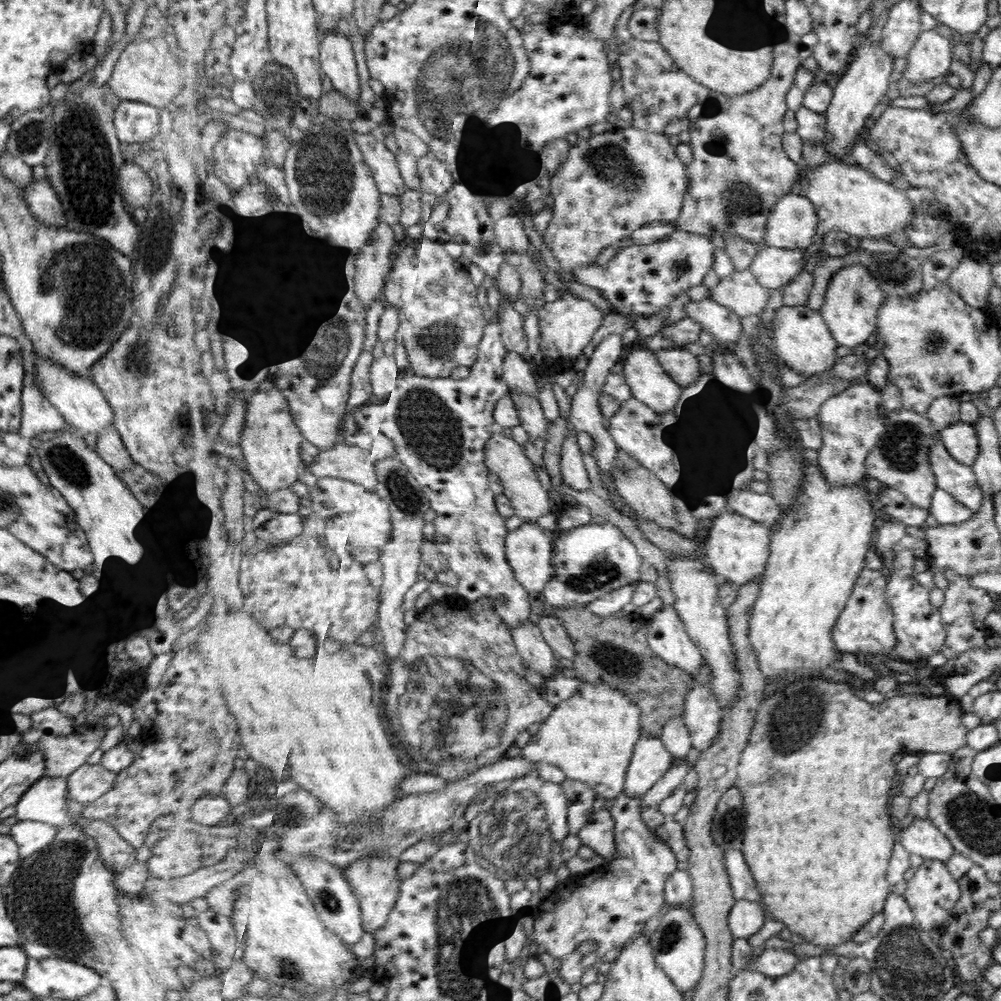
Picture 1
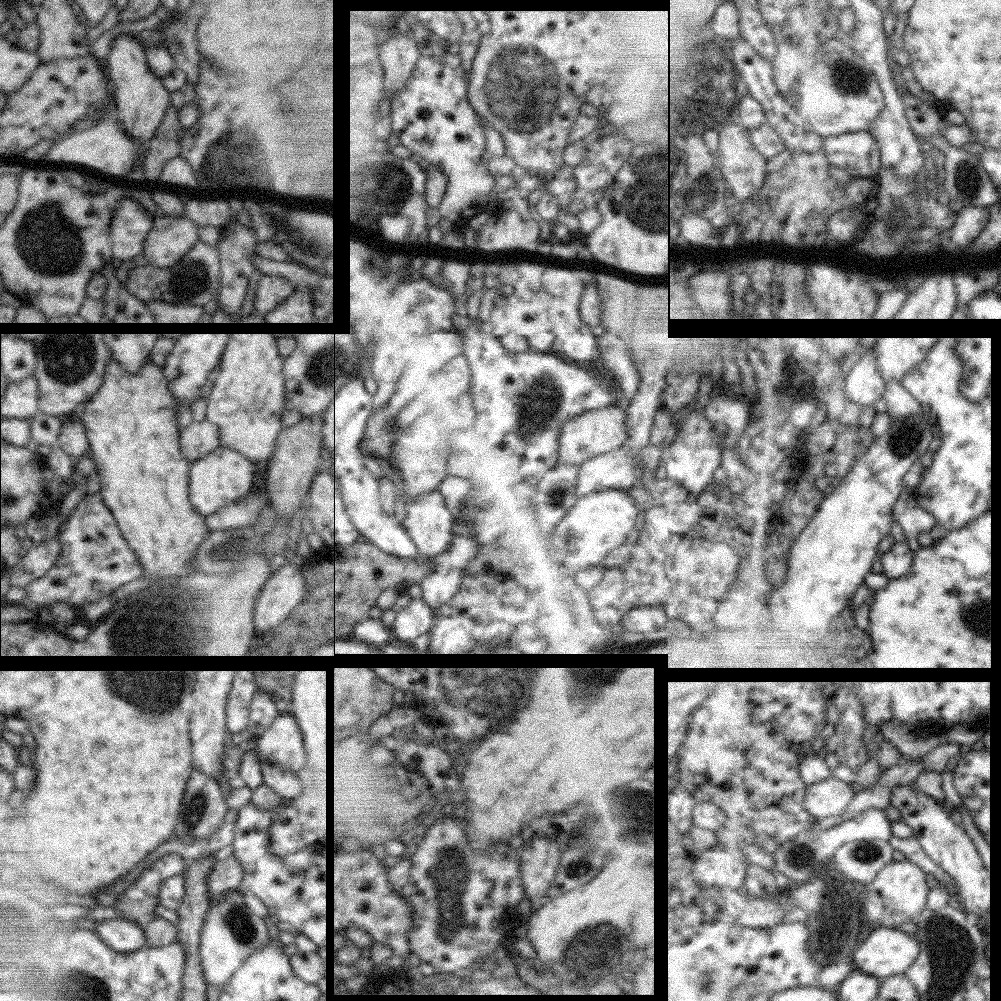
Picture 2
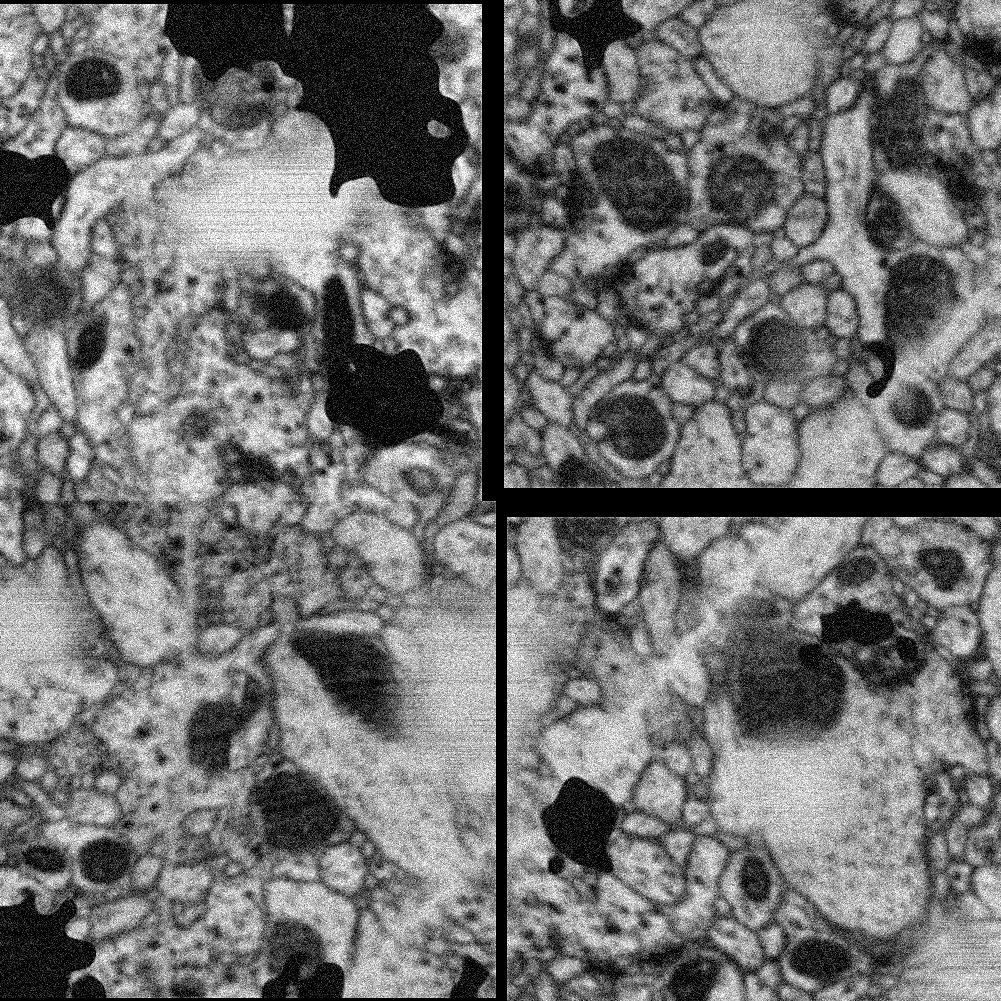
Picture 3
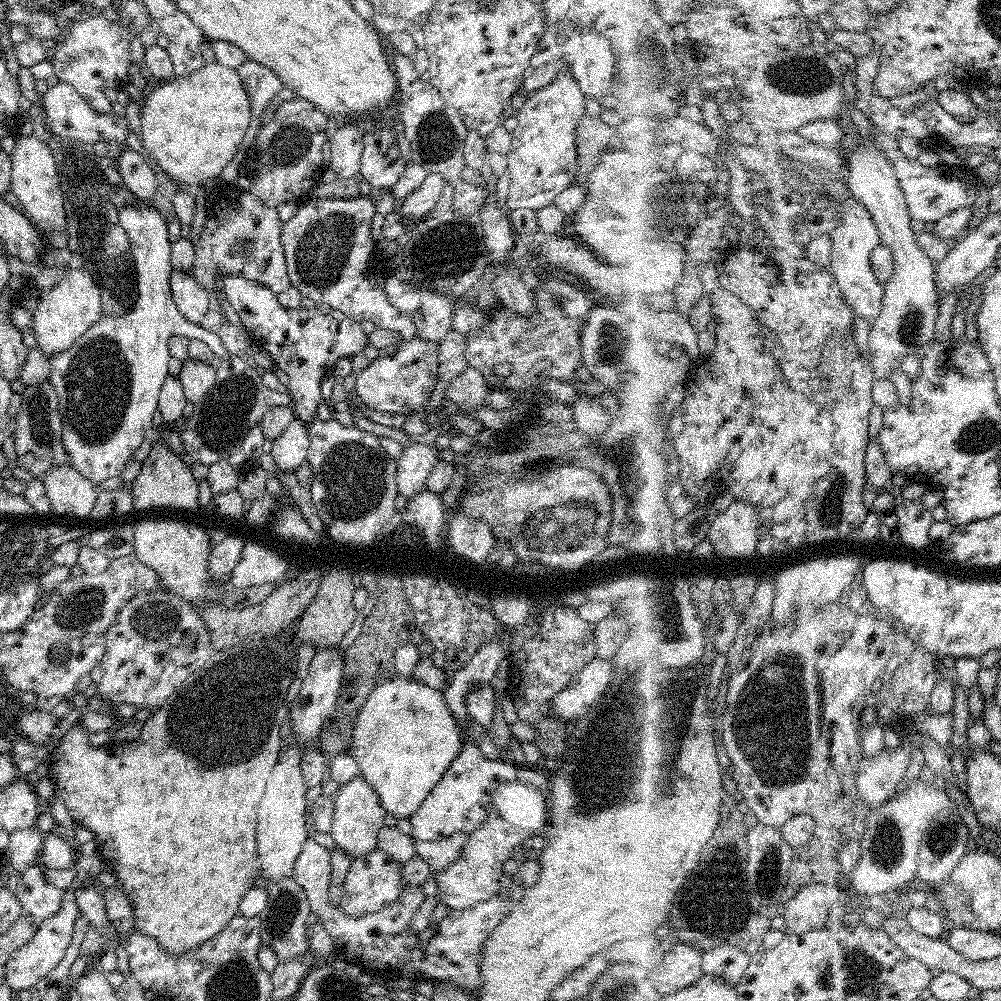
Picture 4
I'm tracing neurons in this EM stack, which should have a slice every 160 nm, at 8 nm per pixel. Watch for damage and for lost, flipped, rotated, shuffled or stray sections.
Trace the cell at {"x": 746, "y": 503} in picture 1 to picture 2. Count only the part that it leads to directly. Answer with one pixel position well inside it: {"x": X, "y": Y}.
{"x": 198, "y": 437}

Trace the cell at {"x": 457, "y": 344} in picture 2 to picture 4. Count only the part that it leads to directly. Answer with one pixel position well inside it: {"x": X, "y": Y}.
{"x": 409, "y": 471}

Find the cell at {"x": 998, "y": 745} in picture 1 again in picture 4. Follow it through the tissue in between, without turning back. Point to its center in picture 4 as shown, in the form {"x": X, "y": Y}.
{"x": 39, "y": 900}

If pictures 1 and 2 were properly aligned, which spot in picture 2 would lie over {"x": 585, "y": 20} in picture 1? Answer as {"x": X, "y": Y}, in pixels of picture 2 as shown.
{"x": 420, "y": 40}

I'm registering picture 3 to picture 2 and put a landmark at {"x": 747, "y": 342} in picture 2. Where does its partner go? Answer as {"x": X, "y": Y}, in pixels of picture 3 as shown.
{"x": 187, "y": 377}

